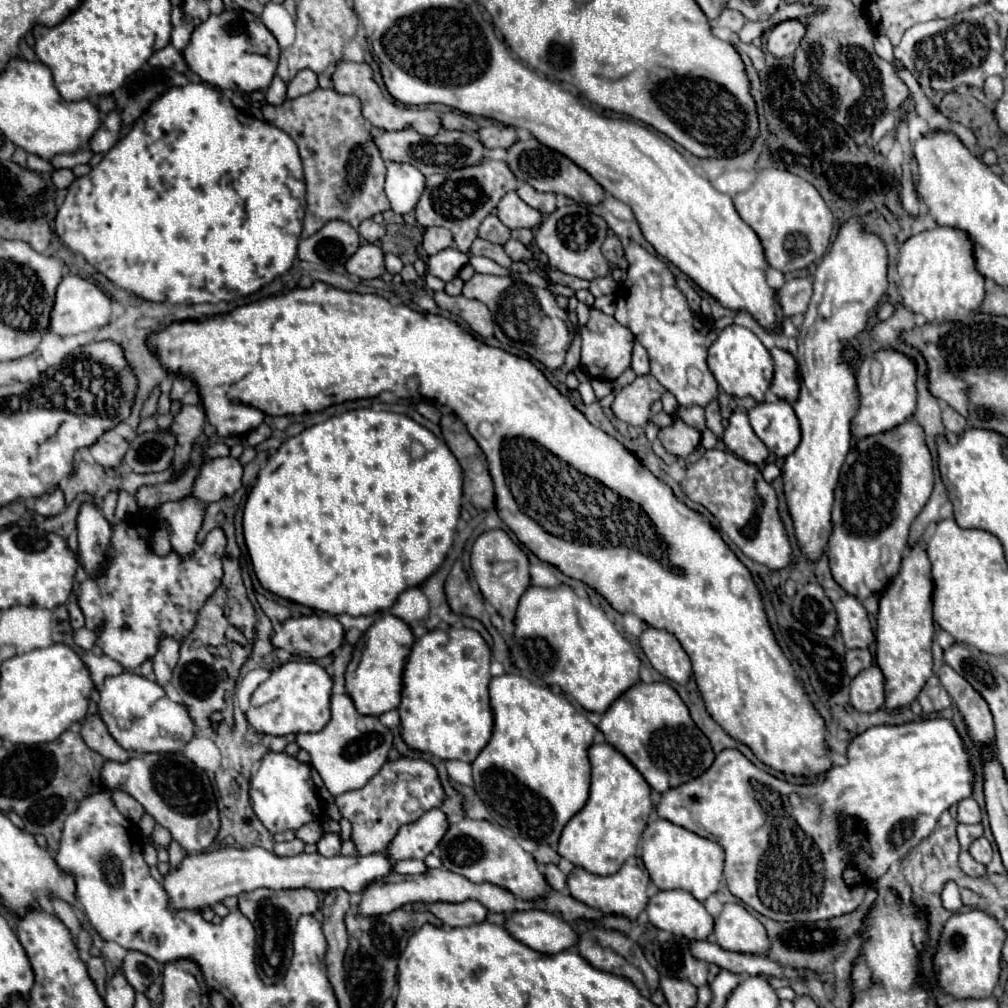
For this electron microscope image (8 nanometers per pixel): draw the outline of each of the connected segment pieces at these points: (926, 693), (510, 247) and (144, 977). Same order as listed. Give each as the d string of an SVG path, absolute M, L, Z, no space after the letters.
M931 676L925 684L925 688L919 692L917 696L921 708L923 708L923 714L931 714L931 712L939 712L943 708L949 708L951 706L951 698L947 694L947 690L941 686L939 678L937 676Z
M511 238L507 244L505 244L505 252L509 254L509 258L513 260L513 262L519 262L519 252L531 252L527 246L523 246L519 240L515 240L515 238Z
M127 952L123 960L123 974L137 992L147 992L147 988L161 976L161 964L143 952Z

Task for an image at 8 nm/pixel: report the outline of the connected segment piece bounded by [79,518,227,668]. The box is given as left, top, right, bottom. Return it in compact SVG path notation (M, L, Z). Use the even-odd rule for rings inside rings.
M141 518L117 522L113 526L111 554L103 576L81 582L79 608L85 614L85 628L95 630L103 624L97 648L125 668L141 666L147 658L153 658L163 632L179 636L181 642L191 632L191 624L195 624L195 612L199 612L223 578L221 556L227 540L221 528L211 530L205 544L187 560L179 560L175 552L167 558L153 554L149 550L151 530L153 524Z

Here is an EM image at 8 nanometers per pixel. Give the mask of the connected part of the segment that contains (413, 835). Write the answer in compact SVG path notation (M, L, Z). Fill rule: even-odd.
M437 808L429 810L415 824L403 826L385 852L393 860L405 860L405 858L423 860L439 846L447 828L449 828L447 816Z

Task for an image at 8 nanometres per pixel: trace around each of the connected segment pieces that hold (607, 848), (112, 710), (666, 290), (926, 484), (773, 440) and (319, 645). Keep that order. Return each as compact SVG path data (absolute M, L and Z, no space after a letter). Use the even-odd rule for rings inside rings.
M593 744L591 760L591 794L581 812L565 826L557 852L575 866L581 866L597 876L615 874L623 862L637 852L639 838L653 812L651 786L641 772L611 744Z
M119 674L105 678L101 700L99 700L99 714L107 724L111 736L129 752L135 754L175 754L195 736L195 724L187 712L187 708L179 702L173 702L165 690L137 674Z
M633 240L625 248L625 256L629 268L627 280L619 286L615 294L617 298L615 320L621 326L629 328L633 336L643 344L651 360L651 374L659 380L659 384L665 390L669 390L677 398L681 406L691 404L707 406L713 398L717 398L717 380L707 368L707 350L717 340L717 334L707 322L703 322L689 310L687 298L677 288L675 276L661 258L649 254L643 246L639 246ZM691 366L699 368L705 376L699 388L693 388L687 382L687 368Z
M913 420L867 436L855 442L847 460L841 468L839 484L835 488L835 506L833 506L833 534L829 538L829 566L835 582L847 592L865 600L871 594L879 594L891 578L899 572L903 552L907 548L909 526L915 516L921 512L933 490L933 458L925 442L923 428Z
M779 400L775 404L761 402L749 412L751 426L763 444L779 458L787 458L795 452L801 440L799 422L789 402Z
M301 616L283 622L271 644L295 656L317 660L345 642L345 628L335 616Z

